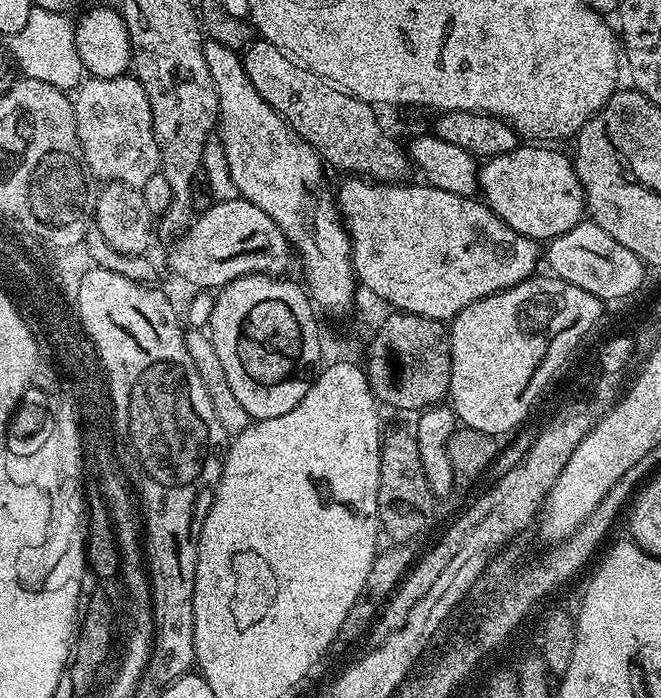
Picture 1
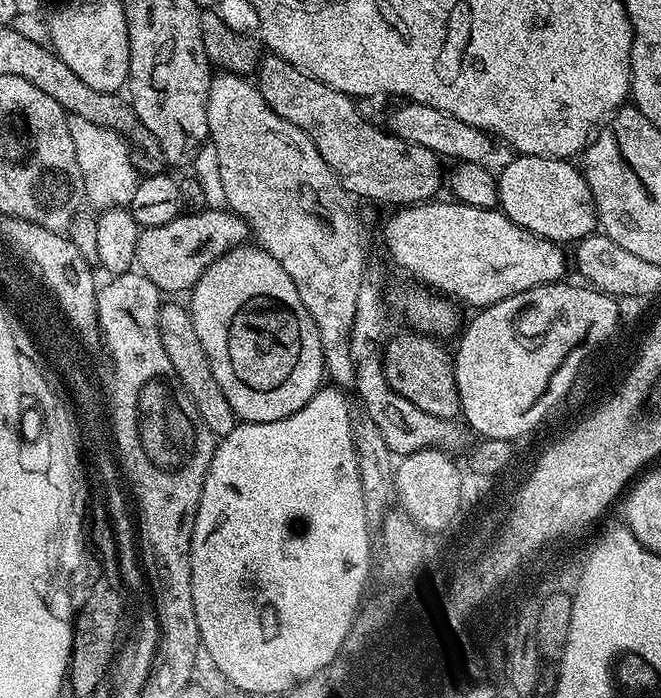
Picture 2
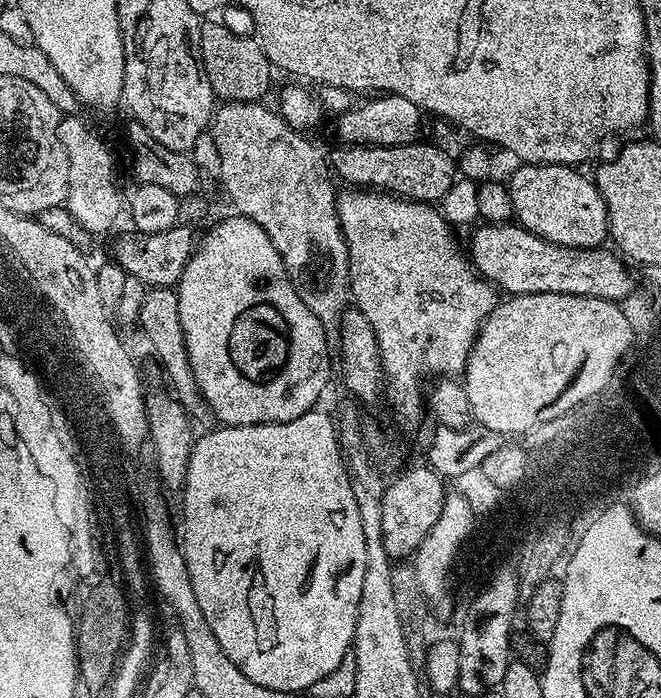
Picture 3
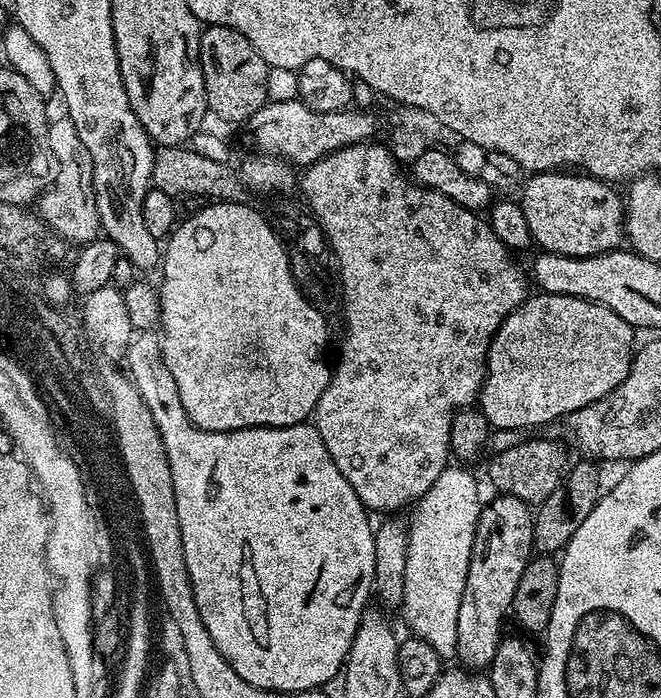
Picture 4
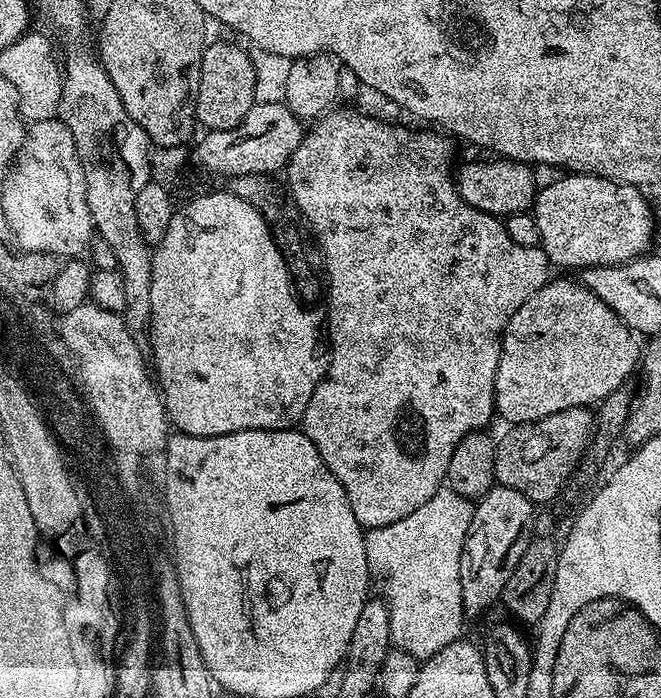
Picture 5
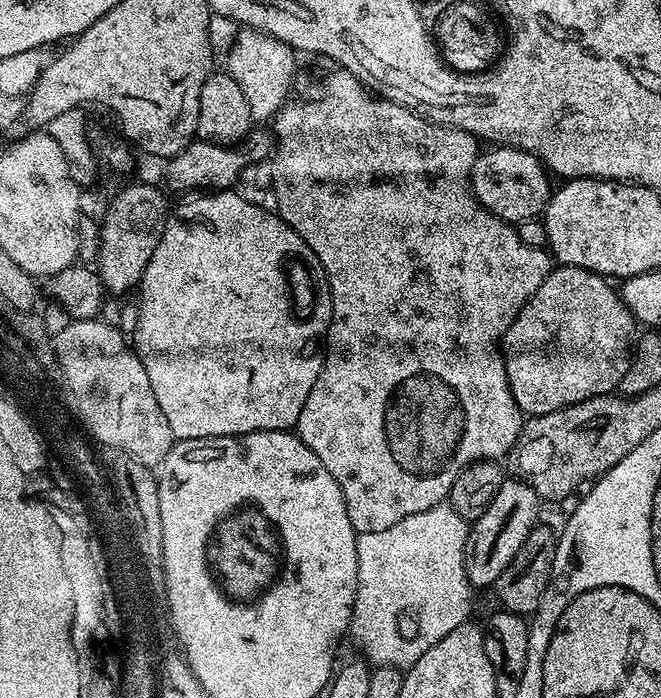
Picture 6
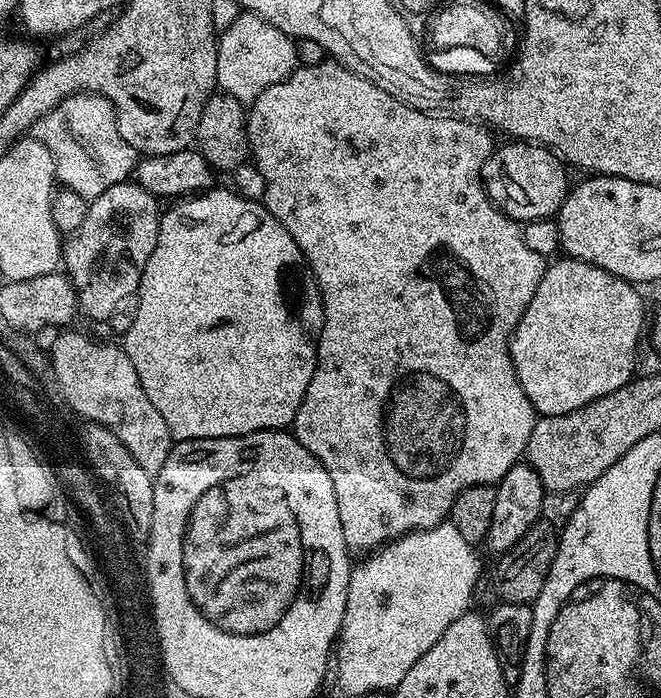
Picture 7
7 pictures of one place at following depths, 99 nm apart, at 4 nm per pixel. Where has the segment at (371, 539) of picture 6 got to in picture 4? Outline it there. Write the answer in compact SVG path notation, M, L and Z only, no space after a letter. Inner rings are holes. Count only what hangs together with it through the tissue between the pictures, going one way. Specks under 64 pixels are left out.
M449 466L434 478L434 486L415 505L412 521L407 521L408 553L406 554L406 582L402 613L408 623L408 632L420 640L430 642L442 658L456 655L458 646L458 606L462 606L462 590L466 590L466 574L470 570L472 547L480 517L482 499L476 480L464 468Z

